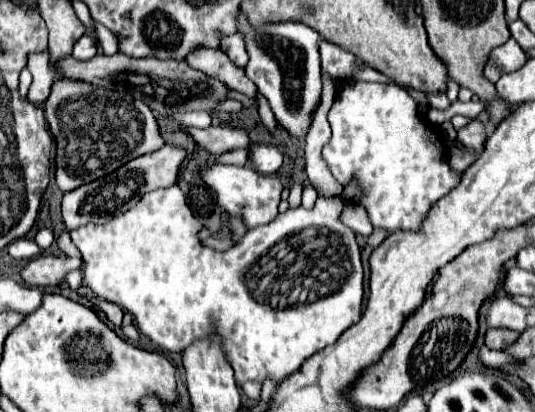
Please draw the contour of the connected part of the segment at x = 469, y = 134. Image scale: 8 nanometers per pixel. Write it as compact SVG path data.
M474 118L458 130L458 140L464 142L466 146L474 146L480 152L482 144L486 140L486 126L478 118Z

